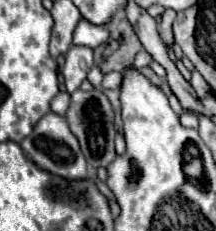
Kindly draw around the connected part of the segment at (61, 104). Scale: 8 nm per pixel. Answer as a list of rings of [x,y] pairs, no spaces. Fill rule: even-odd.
[[[57,93],[57,95],[53,97],[53,101],[51,101],[51,111],[65,115],[67,107],[69,107],[69,95],[67,95],[67,93]]]

